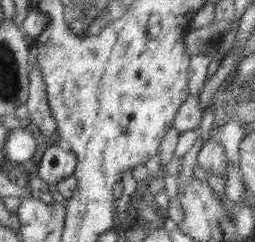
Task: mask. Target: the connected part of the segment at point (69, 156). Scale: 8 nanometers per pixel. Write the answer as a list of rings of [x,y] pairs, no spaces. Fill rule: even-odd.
[[[66,145],[45,146],[41,149],[37,175],[53,187],[61,179],[72,176],[76,166],[76,154]]]

